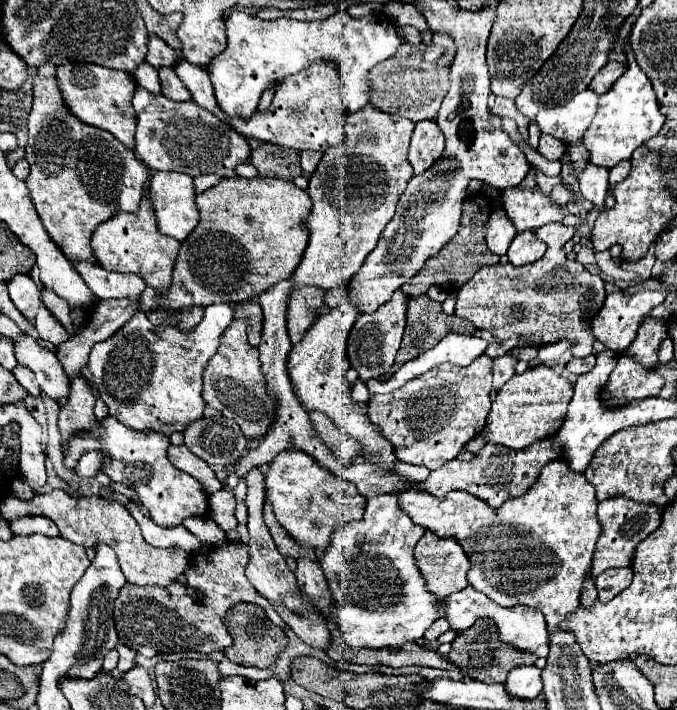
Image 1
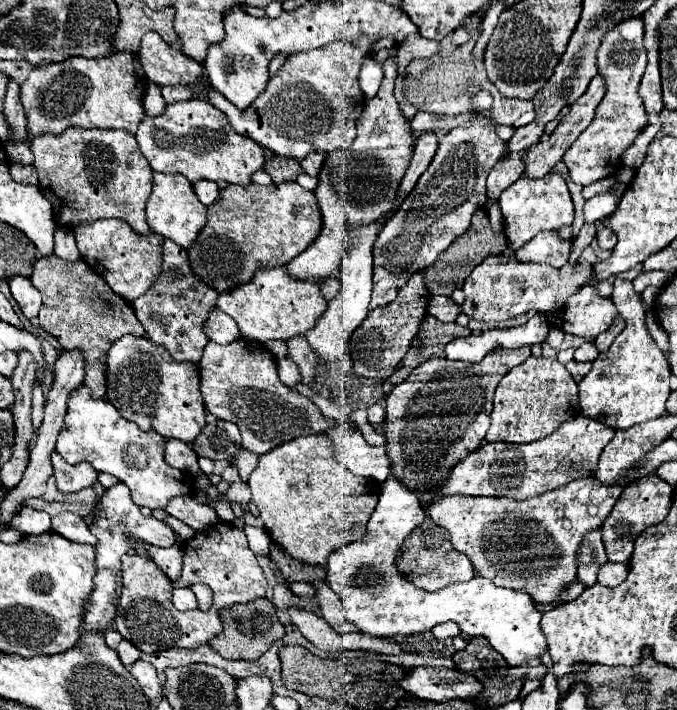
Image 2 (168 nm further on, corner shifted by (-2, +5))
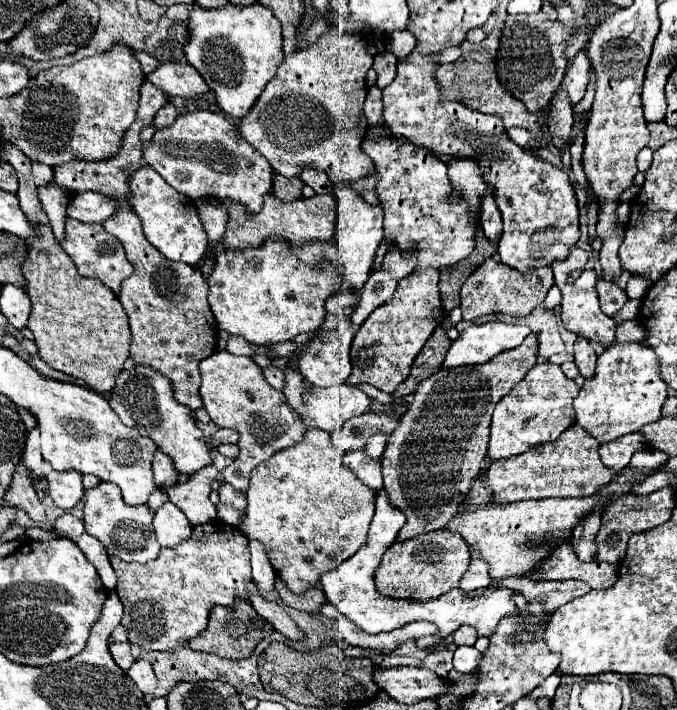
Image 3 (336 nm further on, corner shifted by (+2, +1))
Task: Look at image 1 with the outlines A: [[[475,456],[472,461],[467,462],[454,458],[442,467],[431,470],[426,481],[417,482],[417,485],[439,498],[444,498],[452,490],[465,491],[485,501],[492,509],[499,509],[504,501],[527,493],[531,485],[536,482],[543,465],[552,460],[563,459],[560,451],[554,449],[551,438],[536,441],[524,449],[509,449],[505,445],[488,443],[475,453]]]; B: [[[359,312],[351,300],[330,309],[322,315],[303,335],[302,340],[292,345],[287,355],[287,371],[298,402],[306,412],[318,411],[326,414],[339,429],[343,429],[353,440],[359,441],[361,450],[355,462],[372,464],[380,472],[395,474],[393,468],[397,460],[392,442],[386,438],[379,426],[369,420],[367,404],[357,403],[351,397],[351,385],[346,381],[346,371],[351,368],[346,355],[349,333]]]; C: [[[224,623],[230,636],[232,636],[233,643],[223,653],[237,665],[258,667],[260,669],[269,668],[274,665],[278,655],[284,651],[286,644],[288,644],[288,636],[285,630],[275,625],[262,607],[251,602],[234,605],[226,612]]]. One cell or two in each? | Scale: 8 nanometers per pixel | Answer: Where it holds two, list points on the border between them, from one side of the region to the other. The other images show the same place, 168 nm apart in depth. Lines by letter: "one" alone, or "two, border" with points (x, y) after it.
A: one
B: one
C: one

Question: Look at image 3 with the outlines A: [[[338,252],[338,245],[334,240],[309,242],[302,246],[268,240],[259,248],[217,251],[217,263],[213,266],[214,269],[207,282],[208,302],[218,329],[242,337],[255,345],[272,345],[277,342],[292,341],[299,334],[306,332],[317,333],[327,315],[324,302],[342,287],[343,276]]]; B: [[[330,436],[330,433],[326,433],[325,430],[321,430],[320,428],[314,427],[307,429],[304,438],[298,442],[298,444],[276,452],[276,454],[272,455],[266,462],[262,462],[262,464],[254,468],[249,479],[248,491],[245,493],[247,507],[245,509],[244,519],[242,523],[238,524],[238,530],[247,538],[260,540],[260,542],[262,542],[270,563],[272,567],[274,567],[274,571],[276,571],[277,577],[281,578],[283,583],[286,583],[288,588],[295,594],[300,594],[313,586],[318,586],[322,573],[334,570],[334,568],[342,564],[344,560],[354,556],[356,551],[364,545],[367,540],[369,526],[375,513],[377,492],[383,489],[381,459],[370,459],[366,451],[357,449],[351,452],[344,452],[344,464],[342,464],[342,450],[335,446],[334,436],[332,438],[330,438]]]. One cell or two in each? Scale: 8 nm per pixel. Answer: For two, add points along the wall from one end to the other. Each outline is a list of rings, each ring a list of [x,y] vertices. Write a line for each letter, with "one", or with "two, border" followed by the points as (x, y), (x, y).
A: one
B: two, border (343, 464), (360, 480), (376, 493)

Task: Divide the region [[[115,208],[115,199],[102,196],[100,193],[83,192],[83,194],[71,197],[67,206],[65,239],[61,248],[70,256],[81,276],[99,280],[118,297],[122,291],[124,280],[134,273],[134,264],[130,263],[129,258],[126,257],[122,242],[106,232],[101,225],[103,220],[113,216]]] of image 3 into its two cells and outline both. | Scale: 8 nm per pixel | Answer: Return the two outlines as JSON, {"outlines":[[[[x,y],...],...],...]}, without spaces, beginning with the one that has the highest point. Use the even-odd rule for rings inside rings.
{"outlines":[[[[83,192],[71,197],[67,206],[68,217],[84,223],[101,224],[113,216],[116,201],[112,197],[96,192]]],[[[68,217],[65,220],[65,239],[61,248],[70,256],[81,276],[99,280],[110,291],[115,292],[117,297],[122,291],[124,280],[134,273],[134,264],[126,257],[122,242],[106,232],[101,224],[84,223]]]]}

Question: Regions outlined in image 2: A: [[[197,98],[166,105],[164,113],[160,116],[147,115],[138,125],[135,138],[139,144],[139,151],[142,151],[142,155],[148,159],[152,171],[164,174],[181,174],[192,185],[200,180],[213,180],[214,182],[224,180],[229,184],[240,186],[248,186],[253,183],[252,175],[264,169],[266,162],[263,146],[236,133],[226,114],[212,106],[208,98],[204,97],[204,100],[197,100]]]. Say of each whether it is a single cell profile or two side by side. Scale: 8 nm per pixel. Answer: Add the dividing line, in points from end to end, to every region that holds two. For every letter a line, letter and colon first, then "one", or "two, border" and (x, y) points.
A: one

